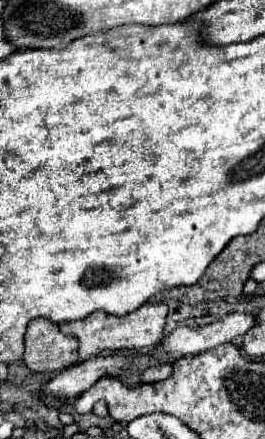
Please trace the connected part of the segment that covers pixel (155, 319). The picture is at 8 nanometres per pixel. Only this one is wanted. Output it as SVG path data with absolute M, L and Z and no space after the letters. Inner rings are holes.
M146 303L142 309L128 313L126 317L118 317L96 311L84 319L60 323L60 331L66 335L74 335L80 341L80 359L90 359L102 351L138 351L138 349L152 349L156 343L162 341L164 323L168 315L166 303ZM102 325L102 329L100 329Z

